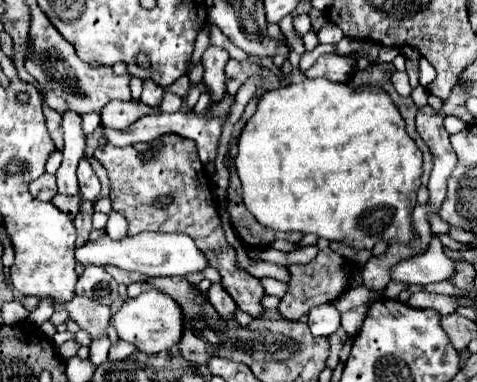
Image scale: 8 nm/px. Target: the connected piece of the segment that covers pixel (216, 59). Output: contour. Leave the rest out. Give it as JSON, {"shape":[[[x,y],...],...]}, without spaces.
{"shape":[[[209,46],[203,54],[203,66],[205,66],[205,84],[207,92],[211,96],[211,104],[217,104],[227,94],[225,88],[225,66],[229,62],[229,52],[217,46]]]}

